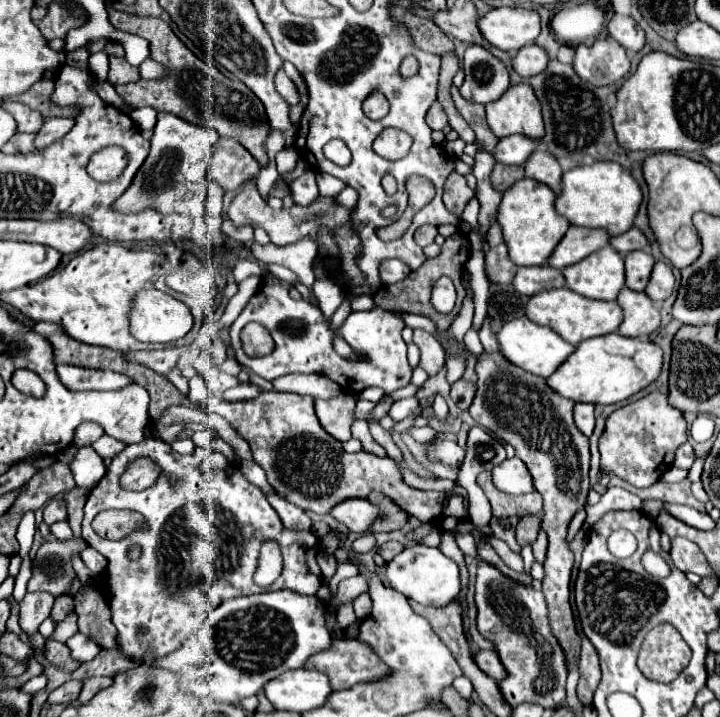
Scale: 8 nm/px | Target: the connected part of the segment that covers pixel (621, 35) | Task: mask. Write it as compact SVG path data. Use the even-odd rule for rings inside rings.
M614 15L608 23L608 37L618 41L628 53L636 53L644 47L644 31L632 17Z

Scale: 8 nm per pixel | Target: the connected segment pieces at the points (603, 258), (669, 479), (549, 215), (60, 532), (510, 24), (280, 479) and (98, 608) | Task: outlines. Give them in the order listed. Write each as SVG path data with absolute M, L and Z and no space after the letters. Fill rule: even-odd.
M610 245L562 269L568 289L588 299L614 301L624 287L624 257Z
M670 467L662 477L660 477L660 481L664 481L664 483L680 483L680 481L684 481L684 477L686 477L688 473L684 471L684 469L678 469L678 467Z
M520 179L520 181L516 181L516 185L512 185L510 189L504 191L496 221L502 229L504 243L508 247L508 255L514 265L546 263L552 249L564 237L564 233L570 225L564 217L560 217L556 213L554 199L556 199L556 195L552 193L552 189L534 179Z
M68 520L54 523L52 527L50 527L50 533L60 540L70 540L74 538Z
M500 7L480 17L478 29L492 47L512 53L534 43L540 33L540 17L536 9Z
M266 391L250 401L224 401L210 395L206 405L210 411L224 417L238 435L250 443L254 461L266 471L268 483L276 489L276 493L304 511L326 515L332 511L332 505L338 505L348 497L366 499L376 491L390 497L392 503L422 523L442 515L444 493L426 493L408 487L392 459L382 459L366 451L346 453L342 443L330 433L324 433L324 427L316 421L314 399L308 395Z
M82 587L82 591L74 597L78 627L80 633L92 637L104 651L112 651L116 647L118 629L112 623L108 603L102 595L92 587Z

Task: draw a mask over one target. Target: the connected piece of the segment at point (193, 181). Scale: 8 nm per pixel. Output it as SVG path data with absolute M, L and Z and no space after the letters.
M168 113L158 115L158 123L154 127L154 133L150 137L150 153L144 161L144 165L138 169L132 185L120 195L120 201L116 201L116 209L120 213L140 213L140 209L156 209L158 213L170 215L170 213L180 213L180 215L194 215L194 209L200 207L206 199L206 171L212 161L212 147L216 143L216 131L198 127L192 123L186 123L184 119Z

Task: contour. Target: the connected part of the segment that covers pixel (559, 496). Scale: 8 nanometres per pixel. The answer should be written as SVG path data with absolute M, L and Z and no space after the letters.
M482 353L476 363L478 373L478 391L470 405L472 419L482 425L486 431L494 433L502 441L514 447L516 457L524 461L532 473L534 489L544 497L542 529L548 533L548 557L544 561L544 579L542 593L548 605L550 629L564 649L568 669L576 663L580 655L580 637L574 627L574 617L570 609L570 573L574 565L574 555L566 545L566 527L574 513L586 505L588 495L588 437L580 433L574 423L572 411L574 401L554 393L544 377L524 373L510 365L500 353L486 355Z

